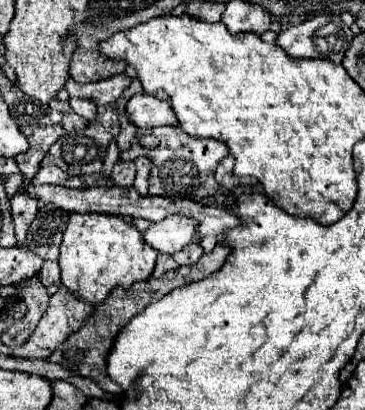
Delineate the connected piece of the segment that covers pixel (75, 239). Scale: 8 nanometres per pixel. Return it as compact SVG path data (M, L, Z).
M70 214L60 246L60 282L80 300L98 306L114 286L128 290L134 282L148 280L158 252L140 240L140 232L120 216Z

